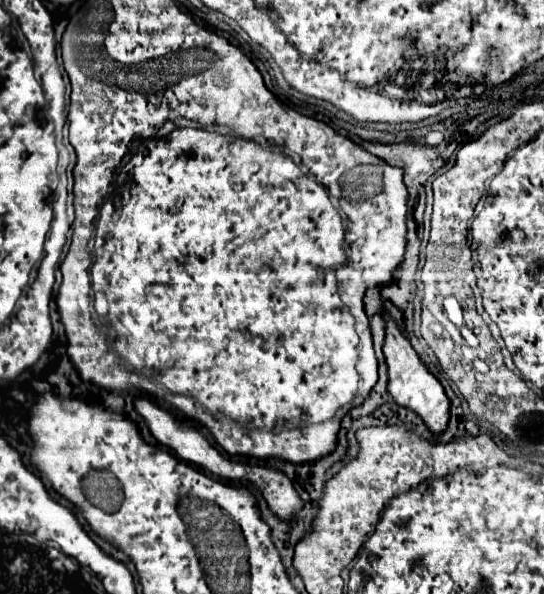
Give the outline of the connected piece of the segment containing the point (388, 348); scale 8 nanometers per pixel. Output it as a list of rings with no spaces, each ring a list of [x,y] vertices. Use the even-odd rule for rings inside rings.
[[[387,321],[387,335],[385,335],[385,343],[383,343],[383,353],[387,359],[387,367],[389,367],[389,393],[395,399],[395,403],[399,407],[405,407],[405,409],[411,409],[413,413],[417,413],[433,435],[441,435],[449,425],[451,403],[441,387],[441,383],[425,369],[425,365],[421,363],[421,359],[413,351],[411,343],[399,333],[399,329],[393,321]]]

